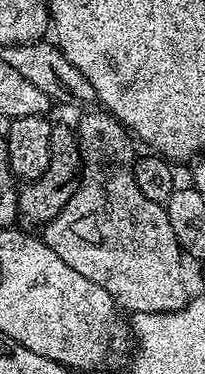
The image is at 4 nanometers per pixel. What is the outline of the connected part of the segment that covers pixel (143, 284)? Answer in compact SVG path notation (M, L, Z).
M95 109L84 110L87 112L80 117L79 123L77 122L79 148L83 158L83 178L79 181L77 193L73 197L69 197L69 205L65 205L65 209L61 209L61 213L57 213L57 217L42 228L41 238L43 243L49 245L49 249L53 249L53 253L57 253L57 257L61 257L61 261L65 261L65 265L69 265L69 269L77 269L77 273L81 273L81 277L89 277L89 281L93 281L93 285L101 285L101 289L105 289L105 293L112 295L124 312L169 313L181 309L186 305L189 298L187 279L183 276L183 262L185 262L185 259L180 252L177 237L173 237L173 225L169 225L167 208L157 201L149 201L149 197L145 197L145 193L141 193L141 189L137 189L137 181L133 181L133 165L137 158L137 150L135 151L136 144L133 142L127 128L110 111L106 109L91 110Z

